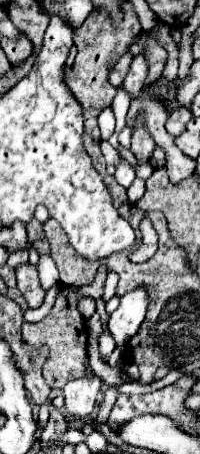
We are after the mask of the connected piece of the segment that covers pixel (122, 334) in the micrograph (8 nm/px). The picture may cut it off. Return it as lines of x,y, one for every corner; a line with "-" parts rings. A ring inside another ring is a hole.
138,288
120,298
120,306
108,318
108,332
114,336
120,348
126,348
128,340
138,332
148,306
148,294

